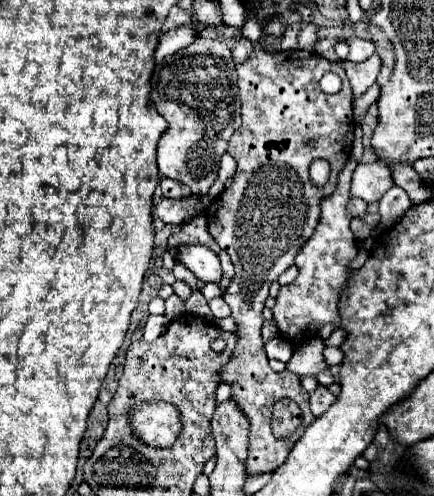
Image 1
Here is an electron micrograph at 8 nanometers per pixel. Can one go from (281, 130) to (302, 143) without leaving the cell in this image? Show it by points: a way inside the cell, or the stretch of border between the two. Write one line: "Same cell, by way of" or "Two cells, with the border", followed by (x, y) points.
Same cell, by way of (292, 135)

